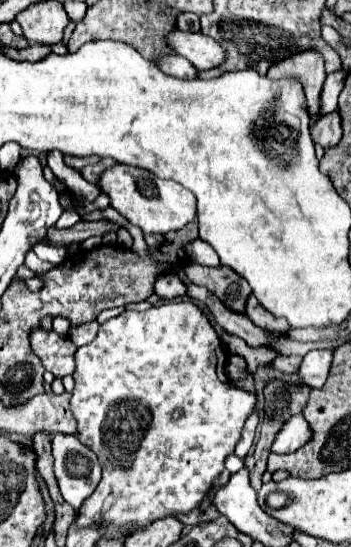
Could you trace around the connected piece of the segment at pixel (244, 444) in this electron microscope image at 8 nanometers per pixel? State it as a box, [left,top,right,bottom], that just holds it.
[235,412,259,460]

